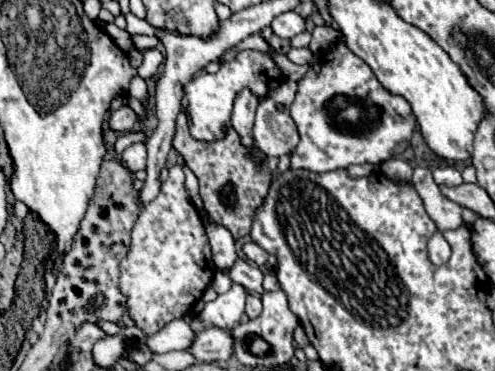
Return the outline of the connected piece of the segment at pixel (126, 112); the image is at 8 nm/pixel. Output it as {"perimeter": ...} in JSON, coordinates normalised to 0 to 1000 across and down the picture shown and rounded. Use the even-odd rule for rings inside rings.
{"perimeter":[[[244,286],[240,296],[224,302],[224,313],[220,313],[220,345],[228,356],[265,356],[265,345],[273,334],[277,334],[277,313],[261,286]]]}

